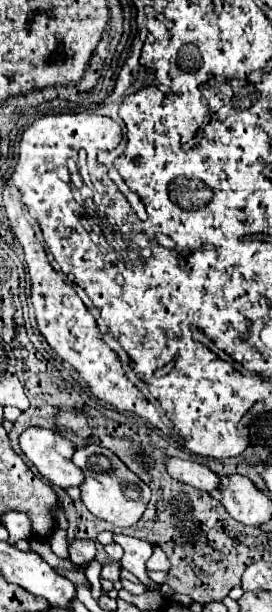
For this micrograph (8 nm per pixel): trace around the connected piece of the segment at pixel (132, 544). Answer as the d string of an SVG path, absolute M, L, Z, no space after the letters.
M114 534L114 542L118 542L124 548L124 556L122 556L122 568L130 570L144 586L150 586L150 590L158 590L158 586L148 578L148 570L146 570L146 560L152 556L152 544L132 538L132 536L124 536L124 534Z

